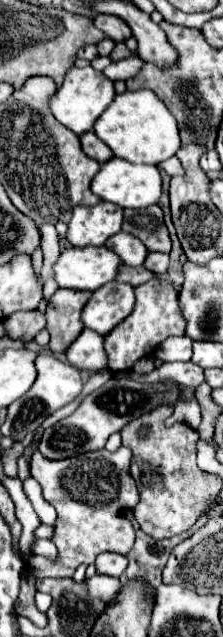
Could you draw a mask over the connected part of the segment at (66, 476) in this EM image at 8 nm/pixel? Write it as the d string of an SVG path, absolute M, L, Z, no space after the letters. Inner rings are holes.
M120 446L116 452L108 452L108 450L86 452L84 456L76 456L68 460L48 460L38 450L34 452L30 460L30 476L38 480L38 484L42 486L42 496L58 512L54 534L52 534L52 542L58 548L58 558L52 560L46 556L32 556L28 566L34 578L42 580L42 578L72 576L80 564L92 564L94 558L102 552L116 552L122 556L130 552L130 548L134 546L134 534L128 534L130 522L124 512L134 510L134 506L138 504L138 488L130 476L130 458L132 458L132 452L126 446Z

